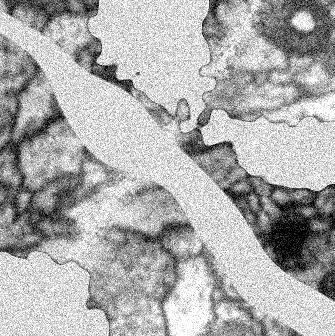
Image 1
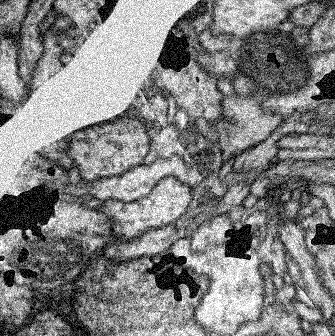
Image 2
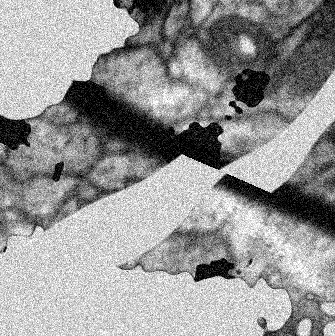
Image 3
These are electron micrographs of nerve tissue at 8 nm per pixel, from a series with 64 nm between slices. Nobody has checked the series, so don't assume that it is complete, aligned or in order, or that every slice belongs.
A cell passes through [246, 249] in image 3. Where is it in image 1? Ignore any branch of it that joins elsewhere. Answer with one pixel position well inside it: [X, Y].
[191, 242]

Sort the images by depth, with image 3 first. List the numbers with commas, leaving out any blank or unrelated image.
3, 1, 2

